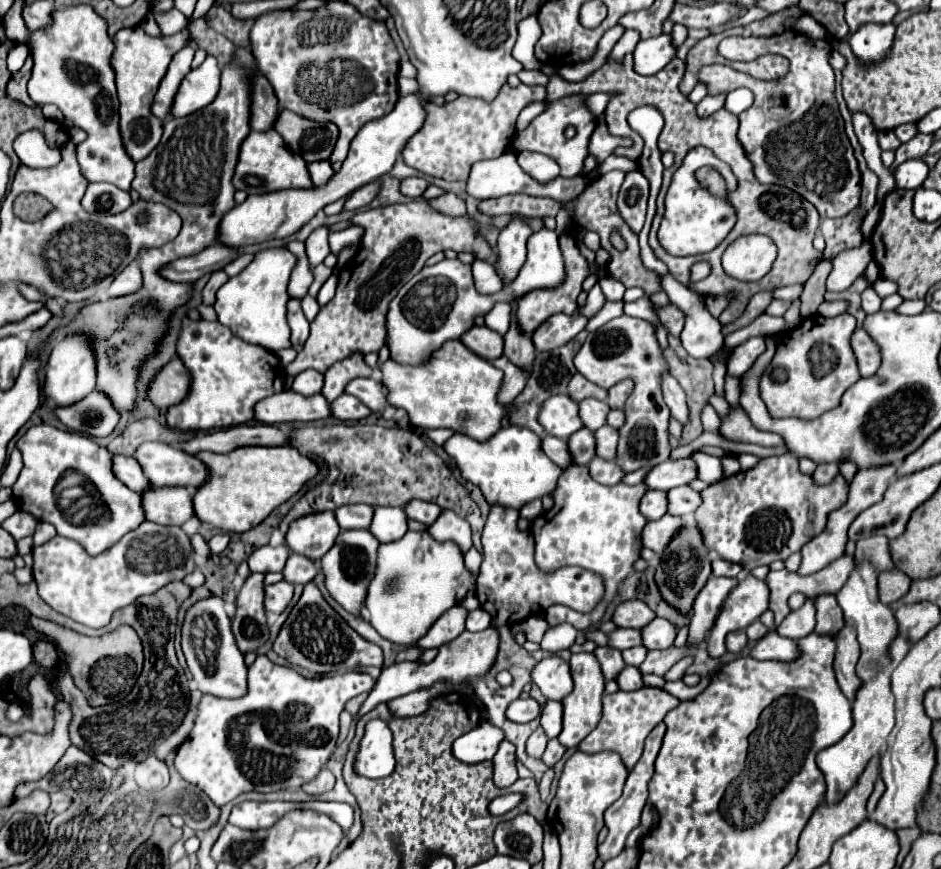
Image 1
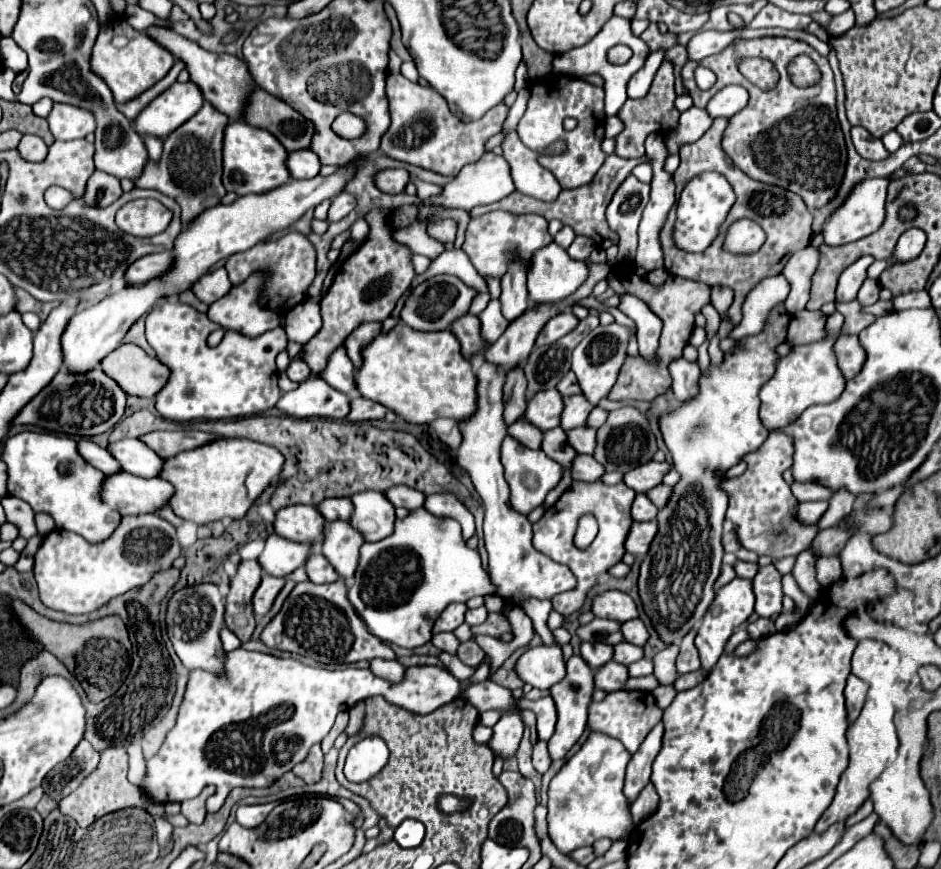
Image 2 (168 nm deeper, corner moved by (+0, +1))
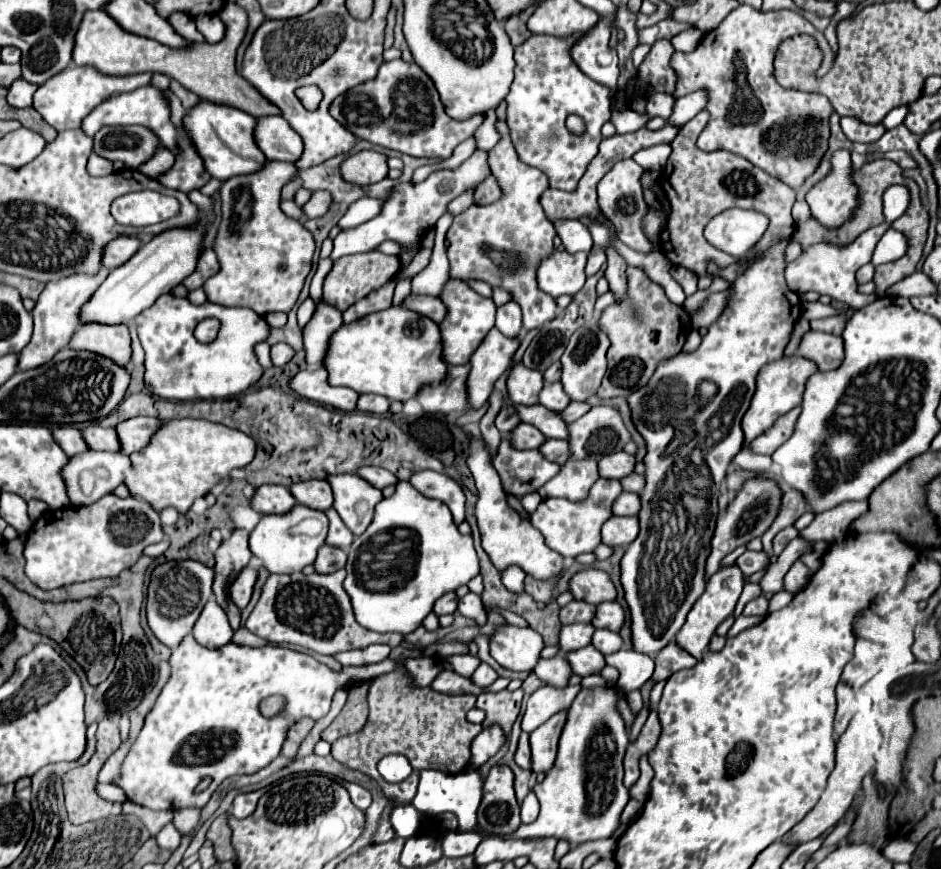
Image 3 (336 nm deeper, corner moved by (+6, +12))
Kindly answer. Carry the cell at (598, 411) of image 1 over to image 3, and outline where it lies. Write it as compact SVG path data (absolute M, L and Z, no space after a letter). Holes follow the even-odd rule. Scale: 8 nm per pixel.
M555 382L555 384L545 384L543 386L543 390L539 394L539 402L545 408L553 410L553 412L563 412L569 406L571 398L569 398L569 394L565 394L563 384L561 382Z

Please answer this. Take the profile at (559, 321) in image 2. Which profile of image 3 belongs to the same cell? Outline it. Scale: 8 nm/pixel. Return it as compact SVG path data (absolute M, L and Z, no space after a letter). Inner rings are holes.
M497 120L495 128L501 134L501 140L493 150L489 150L489 166L503 188L503 198L489 206L473 204L463 214L453 218L447 232L451 242L447 248L447 258L451 262L453 278L485 280L491 286L509 290L513 300L517 300L523 310L525 330L535 330L557 316L555 298L543 294L535 282L535 264L553 252L555 238L555 228L539 204L539 196L549 188L549 180L541 170L523 164L515 146L511 144L509 126L505 120Z

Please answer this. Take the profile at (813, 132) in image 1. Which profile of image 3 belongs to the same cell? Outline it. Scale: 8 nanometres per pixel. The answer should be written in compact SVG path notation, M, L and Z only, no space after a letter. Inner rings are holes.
M751 6L733 10L719 28L703 38L695 52L675 52L671 66L677 72L677 98L699 88L709 90L707 110L711 118L697 140L701 150L727 150L743 156L767 174L789 184L793 190L799 190L817 170L829 148L829 116L833 108L827 96L785 90L773 78L775 50L785 38L795 34L809 34L817 40L823 52L819 76L825 76L833 66L833 52L825 36L811 22L791 10L759 12Z

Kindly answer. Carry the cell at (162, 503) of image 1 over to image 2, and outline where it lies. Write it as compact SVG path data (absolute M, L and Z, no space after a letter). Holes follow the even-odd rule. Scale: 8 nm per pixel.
M113 473L105 479L105 489L101 489L101 501L121 515L155 513L159 507L167 505L173 495L173 485L161 477L137 477L131 473Z

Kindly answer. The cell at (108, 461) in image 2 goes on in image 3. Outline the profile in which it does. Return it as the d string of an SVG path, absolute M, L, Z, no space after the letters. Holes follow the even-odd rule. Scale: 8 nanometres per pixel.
M61 426L53 430L53 438L59 442L59 446L65 450L67 456L77 456L89 450L81 430L73 428L73 426Z

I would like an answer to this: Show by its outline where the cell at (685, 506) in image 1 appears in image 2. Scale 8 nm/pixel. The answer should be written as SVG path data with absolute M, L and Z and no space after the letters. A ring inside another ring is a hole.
M657 485L657 487L649 489L647 497L653 501L653 505L657 505L657 507L661 509L661 507L669 501L669 497L671 497L671 487L667 487L667 485Z

